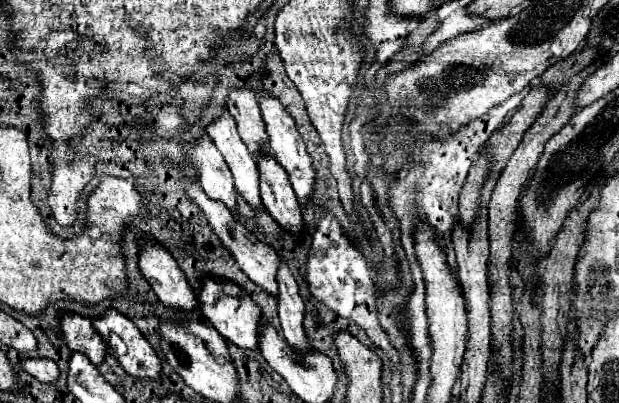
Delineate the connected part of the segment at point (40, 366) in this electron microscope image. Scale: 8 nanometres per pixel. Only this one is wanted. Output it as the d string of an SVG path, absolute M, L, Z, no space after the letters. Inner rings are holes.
M22 359L20 367L42 383L52 383L58 379L58 367L50 359Z

